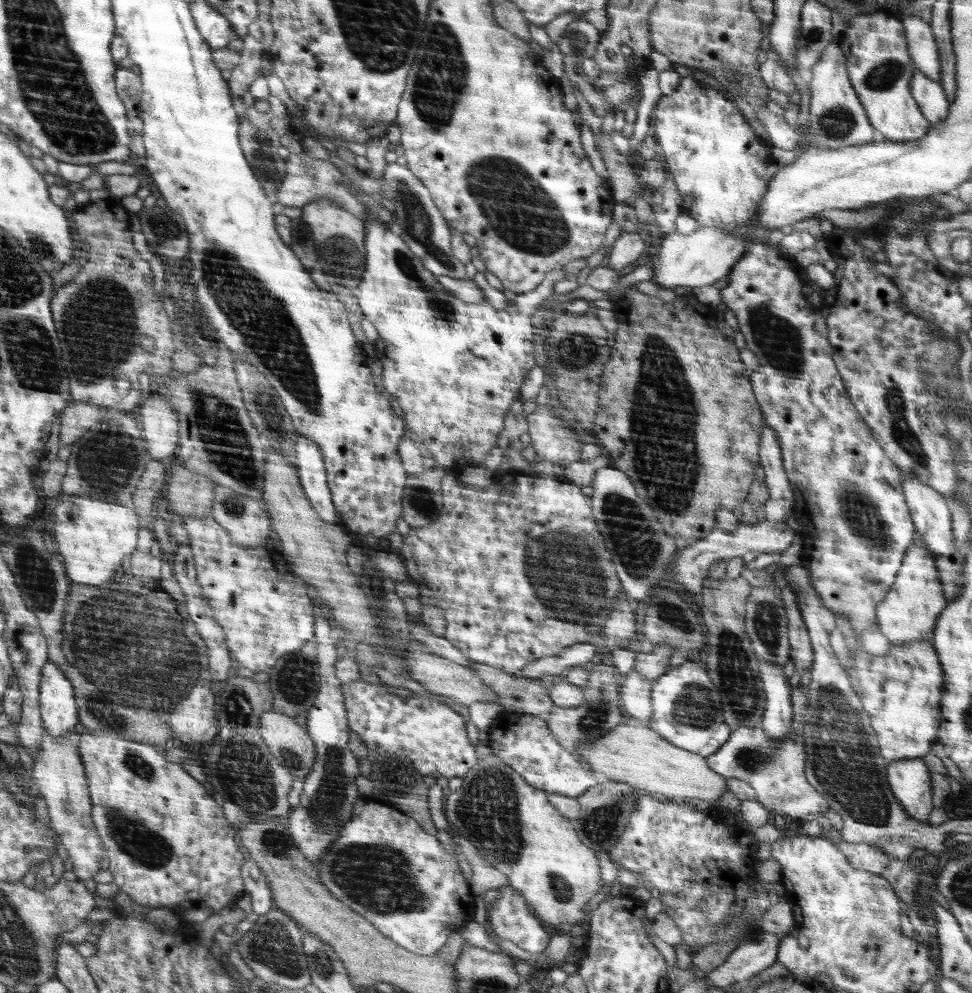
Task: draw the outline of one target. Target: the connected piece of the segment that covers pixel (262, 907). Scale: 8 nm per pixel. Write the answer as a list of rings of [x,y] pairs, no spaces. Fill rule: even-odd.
[[[250,856],[241,868],[241,875],[244,878],[245,892],[251,898],[251,911],[261,915],[274,908],[273,892],[270,890],[266,875]]]

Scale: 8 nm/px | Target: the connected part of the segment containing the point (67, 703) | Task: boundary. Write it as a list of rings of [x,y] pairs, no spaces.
[[[50,659],[42,667],[39,703],[41,725],[51,736],[71,734],[80,725],[74,686]]]

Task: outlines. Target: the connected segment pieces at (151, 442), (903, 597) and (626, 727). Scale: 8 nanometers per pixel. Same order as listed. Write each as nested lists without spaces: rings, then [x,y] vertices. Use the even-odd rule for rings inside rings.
[[[152,396],[140,406],[140,422],[148,452],[154,460],[174,454],[178,446],[178,418],[164,396]]]
[[[915,532],[913,543],[894,580],[894,586],[876,608],[880,630],[890,644],[904,645],[904,642],[929,640],[933,638],[936,620],[946,609],[946,604],[932,555],[921,541],[919,532]]]
[[[631,717],[599,739],[580,743],[577,754],[589,764],[593,772],[606,774],[608,780],[624,782],[663,799],[684,801],[700,798],[711,803],[713,807],[716,800],[729,791],[726,787],[727,777],[716,774],[707,765],[706,757],[674,746],[646,724]]]

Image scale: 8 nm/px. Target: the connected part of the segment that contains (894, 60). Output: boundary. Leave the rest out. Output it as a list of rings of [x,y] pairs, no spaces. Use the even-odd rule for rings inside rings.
[[[888,8],[876,12],[876,14],[859,14],[850,18],[850,25],[845,30],[843,36],[838,40],[839,48],[845,54],[845,63],[849,72],[851,85],[866,110],[866,115],[870,119],[870,125],[874,126],[880,139],[891,142],[904,142],[920,140],[928,130],[931,124],[924,118],[920,107],[910,92],[910,83],[912,75],[918,71],[911,61],[907,40],[904,36],[904,25],[896,13]]]

